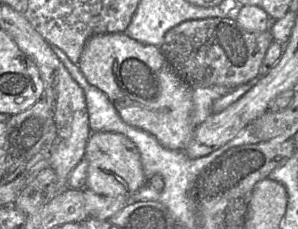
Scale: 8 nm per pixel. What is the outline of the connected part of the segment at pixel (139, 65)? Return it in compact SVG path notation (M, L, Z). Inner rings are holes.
M124 32L96 34L86 41L78 66L86 80L106 94L125 123L152 134L167 149L185 149L194 131L191 116L193 87L176 73L160 47L141 43Z

